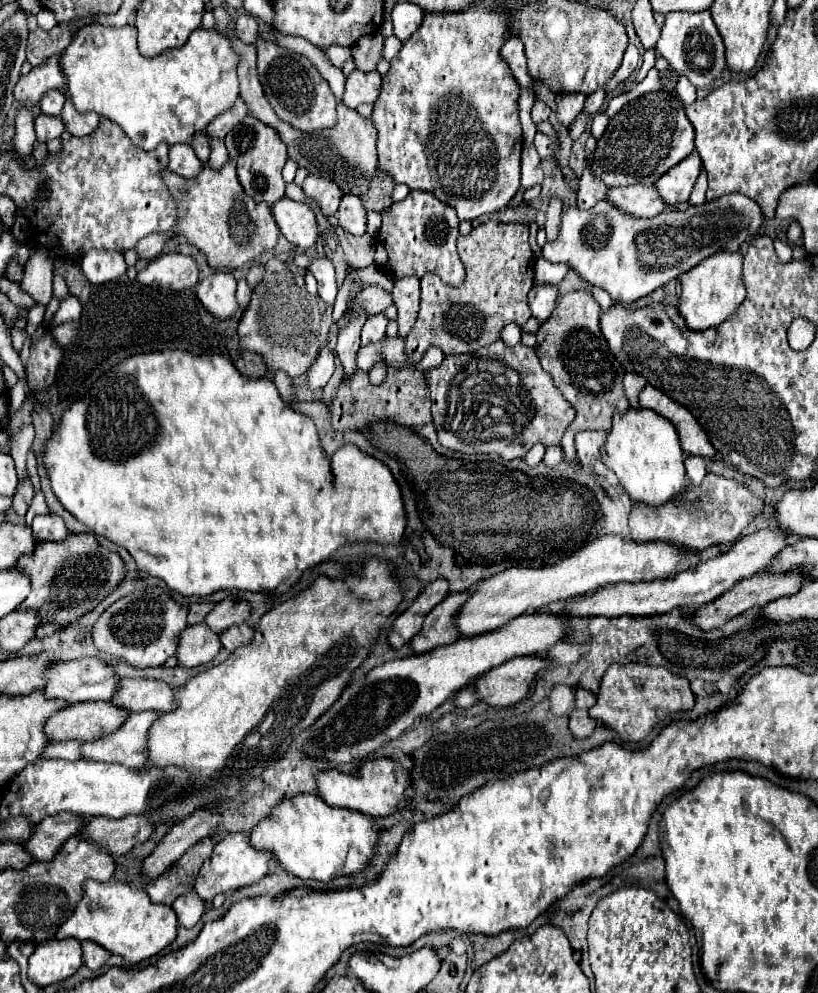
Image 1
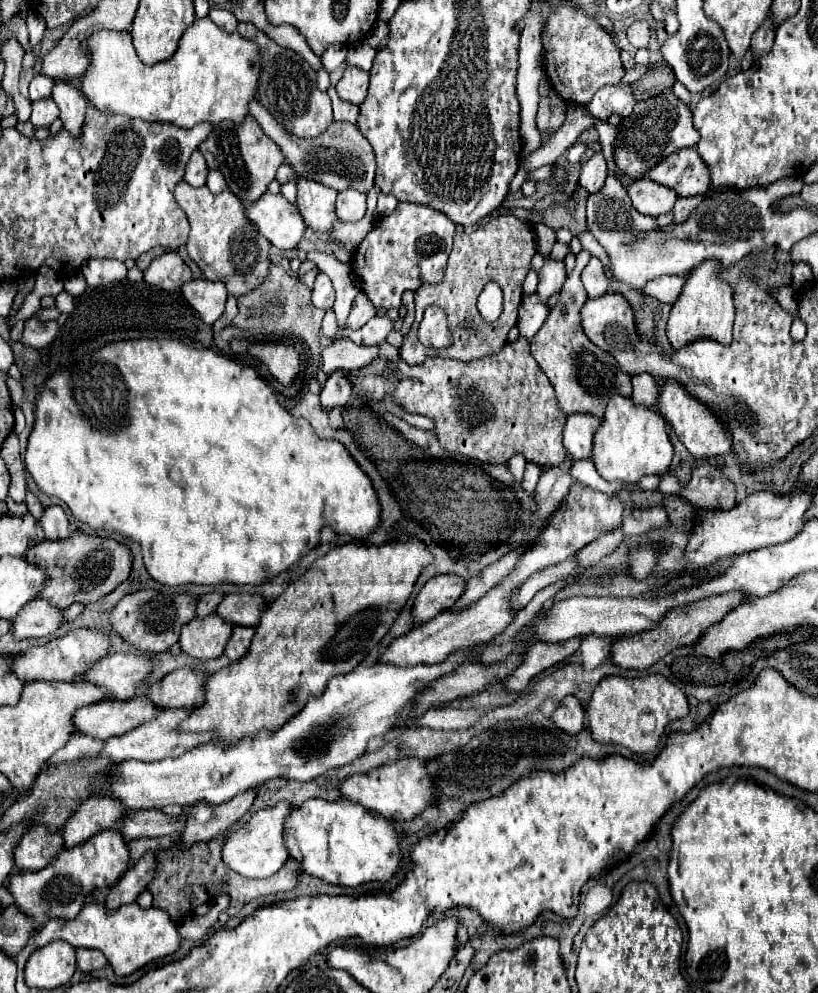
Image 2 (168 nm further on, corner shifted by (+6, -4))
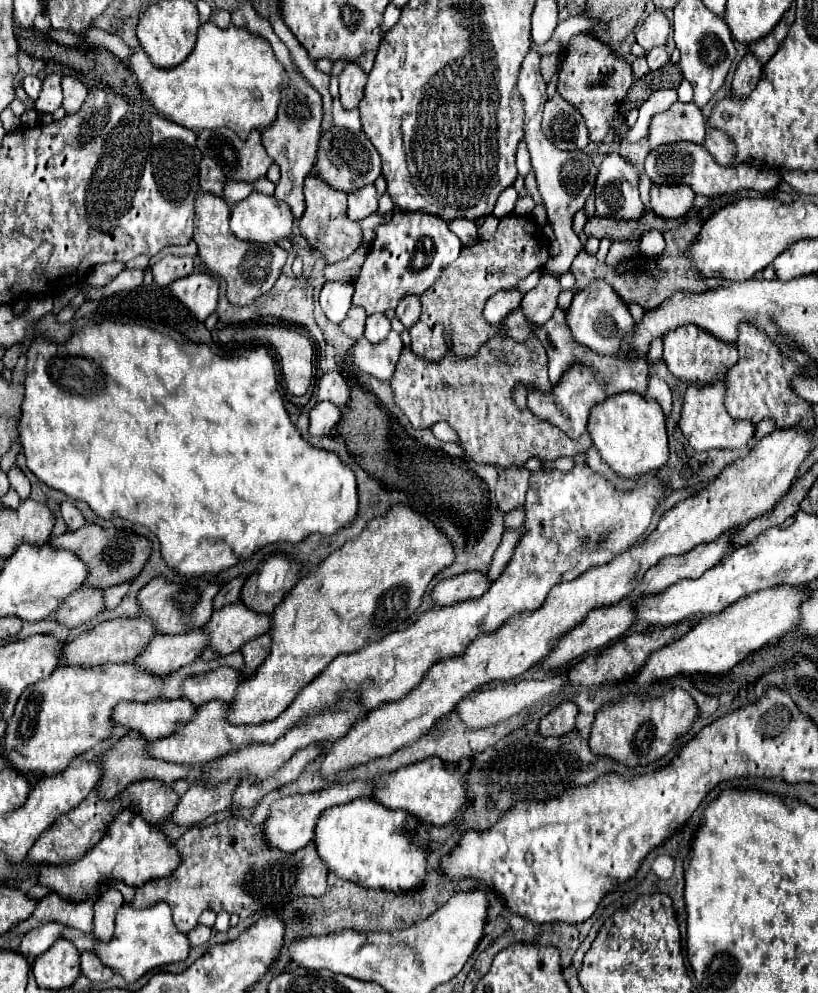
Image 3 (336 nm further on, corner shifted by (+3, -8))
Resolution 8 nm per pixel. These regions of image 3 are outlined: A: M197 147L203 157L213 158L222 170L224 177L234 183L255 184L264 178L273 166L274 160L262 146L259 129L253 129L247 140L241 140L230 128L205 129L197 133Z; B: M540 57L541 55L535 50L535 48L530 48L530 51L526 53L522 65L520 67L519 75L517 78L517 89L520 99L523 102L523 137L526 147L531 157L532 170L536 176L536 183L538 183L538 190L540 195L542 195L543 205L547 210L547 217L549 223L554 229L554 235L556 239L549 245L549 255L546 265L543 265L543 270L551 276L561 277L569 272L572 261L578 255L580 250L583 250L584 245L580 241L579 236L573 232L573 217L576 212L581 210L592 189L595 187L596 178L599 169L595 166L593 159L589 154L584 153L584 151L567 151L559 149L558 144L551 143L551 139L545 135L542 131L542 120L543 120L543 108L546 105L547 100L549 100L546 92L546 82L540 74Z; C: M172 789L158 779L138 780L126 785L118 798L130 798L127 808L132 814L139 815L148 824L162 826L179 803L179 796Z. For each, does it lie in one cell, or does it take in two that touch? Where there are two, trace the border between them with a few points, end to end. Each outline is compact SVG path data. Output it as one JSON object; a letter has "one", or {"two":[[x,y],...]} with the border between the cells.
{"A":"one","B":"one","C":"one"}

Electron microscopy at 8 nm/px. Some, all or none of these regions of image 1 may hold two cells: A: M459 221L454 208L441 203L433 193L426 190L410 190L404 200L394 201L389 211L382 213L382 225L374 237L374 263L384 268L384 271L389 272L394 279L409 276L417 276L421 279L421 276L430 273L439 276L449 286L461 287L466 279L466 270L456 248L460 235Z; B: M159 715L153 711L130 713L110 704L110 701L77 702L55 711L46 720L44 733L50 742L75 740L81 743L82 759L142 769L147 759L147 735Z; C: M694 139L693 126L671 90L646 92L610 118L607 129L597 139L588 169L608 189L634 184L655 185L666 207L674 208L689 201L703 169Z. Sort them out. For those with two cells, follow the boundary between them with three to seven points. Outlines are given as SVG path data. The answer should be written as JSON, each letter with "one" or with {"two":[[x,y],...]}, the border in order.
{"A":"one","B":{"two":[[130,713],[112,731],[96,739],[86,740],[81,743]]},"C":{"two":[[694,148],[674,165],[653,184]]}}

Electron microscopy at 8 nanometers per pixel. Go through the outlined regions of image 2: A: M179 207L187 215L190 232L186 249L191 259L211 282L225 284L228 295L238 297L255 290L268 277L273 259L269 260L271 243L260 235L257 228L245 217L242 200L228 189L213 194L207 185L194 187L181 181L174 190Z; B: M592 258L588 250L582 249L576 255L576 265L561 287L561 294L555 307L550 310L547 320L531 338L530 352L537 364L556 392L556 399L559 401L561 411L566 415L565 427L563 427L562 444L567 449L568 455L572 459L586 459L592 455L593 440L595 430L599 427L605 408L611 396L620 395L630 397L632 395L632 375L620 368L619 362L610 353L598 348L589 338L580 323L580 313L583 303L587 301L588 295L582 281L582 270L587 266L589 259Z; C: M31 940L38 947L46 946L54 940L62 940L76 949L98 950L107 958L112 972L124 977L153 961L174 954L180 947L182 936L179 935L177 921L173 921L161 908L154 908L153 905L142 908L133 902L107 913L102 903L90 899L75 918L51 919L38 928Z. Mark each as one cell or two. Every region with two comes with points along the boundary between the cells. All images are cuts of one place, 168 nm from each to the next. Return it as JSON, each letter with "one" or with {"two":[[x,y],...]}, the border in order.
{"A":"one","B":{"two":[[566,415],[576,412],[589,412],[600,419]]},"C":"one"}

